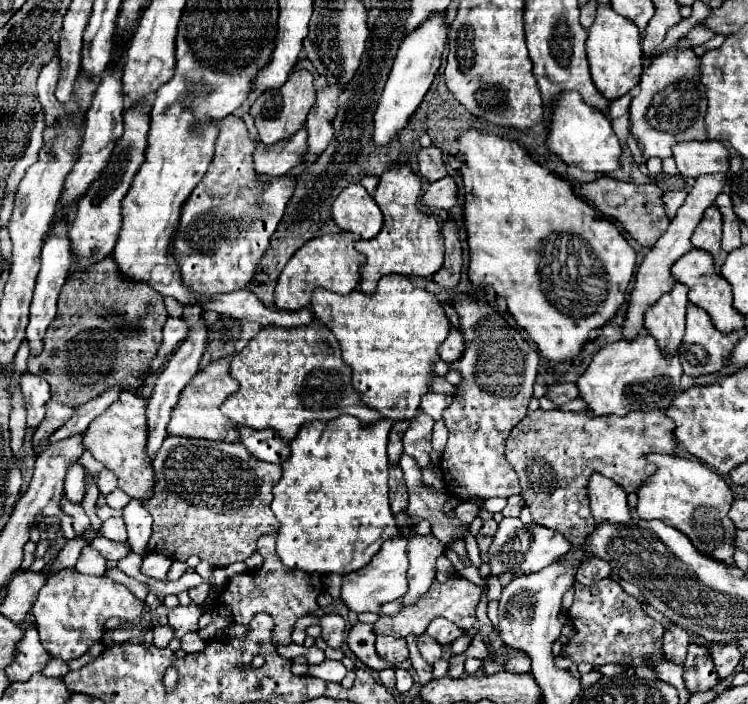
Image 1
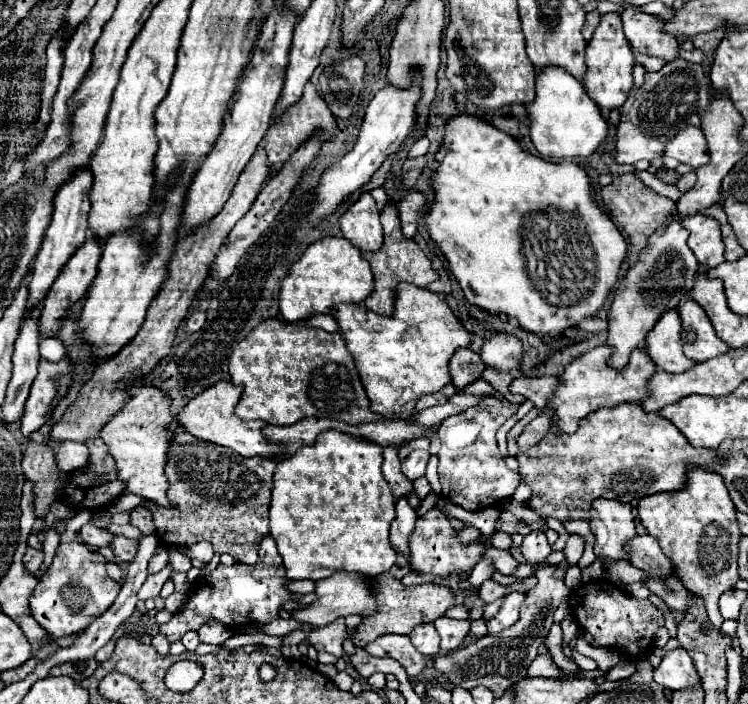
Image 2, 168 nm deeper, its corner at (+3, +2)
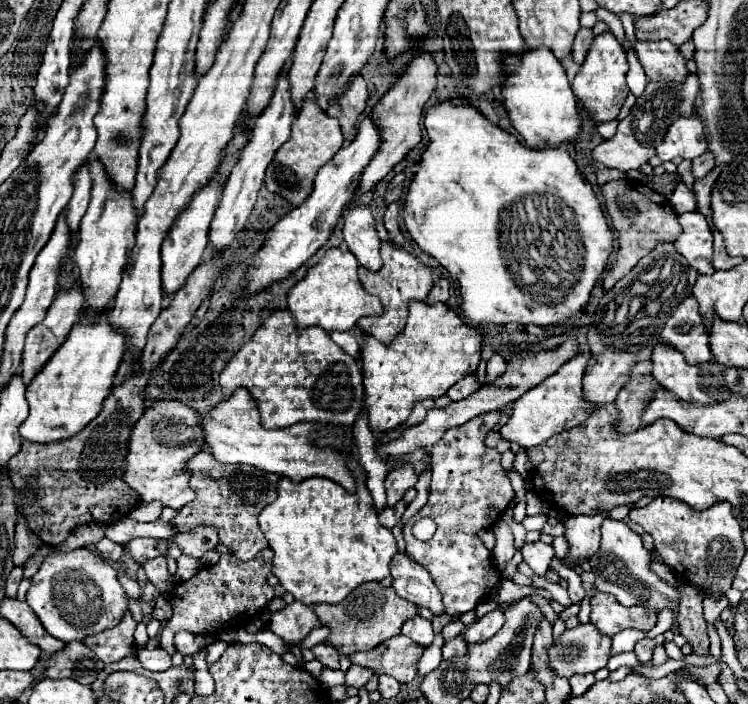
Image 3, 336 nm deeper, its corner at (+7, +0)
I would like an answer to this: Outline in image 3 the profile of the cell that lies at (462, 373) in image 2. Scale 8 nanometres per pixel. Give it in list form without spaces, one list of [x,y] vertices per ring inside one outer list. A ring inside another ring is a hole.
[[[476,374],[466,376],[464,380],[460,380],[456,386],[452,386],[452,388],[448,390],[448,398],[450,398],[452,402],[458,402],[458,400],[464,400],[466,396],[474,394],[478,388],[480,388],[480,386],[478,386],[478,382],[476,382]]]

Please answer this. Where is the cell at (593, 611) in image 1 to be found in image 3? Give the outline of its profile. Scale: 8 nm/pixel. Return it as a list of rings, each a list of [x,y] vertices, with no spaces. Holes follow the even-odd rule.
[[[596,592],[590,602],[592,602],[590,622],[596,624],[596,628],[606,636],[614,636],[626,628],[648,632],[656,624],[656,612],[648,612],[648,608],[640,606],[624,608],[604,592]]]

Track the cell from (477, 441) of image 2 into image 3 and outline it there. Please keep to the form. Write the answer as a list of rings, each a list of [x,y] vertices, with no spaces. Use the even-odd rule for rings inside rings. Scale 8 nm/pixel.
[[[488,412],[484,416],[478,416],[464,426],[450,428],[444,438],[430,448],[432,484],[428,502],[404,526],[408,556],[430,572],[450,616],[474,610],[478,602],[490,598],[490,594],[496,592],[502,580],[498,568],[492,564],[490,552],[476,536],[478,530],[496,524],[504,514],[502,510],[514,498],[510,478],[500,466],[500,452],[484,444],[486,434],[498,420],[500,412]],[[424,516],[436,522],[436,534],[428,542],[416,540],[412,533],[414,523]]]

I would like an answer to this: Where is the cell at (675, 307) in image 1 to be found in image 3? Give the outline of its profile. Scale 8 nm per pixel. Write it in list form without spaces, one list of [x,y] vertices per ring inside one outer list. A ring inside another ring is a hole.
[[[658,344],[654,346],[654,352],[652,352],[652,376],[658,380],[658,384],[670,392],[676,394],[678,400],[684,400],[684,402],[694,402],[694,404],[702,404],[702,406],[710,406],[710,404],[718,404],[718,402],[724,402],[732,396],[730,388],[726,386],[726,380],[724,380],[724,370],[720,364],[716,364],[714,360],[708,360],[700,366],[690,366],[686,364],[686,360],[680,356],[680,352],[672,352],[672,348],[664,346],[664,344]]]

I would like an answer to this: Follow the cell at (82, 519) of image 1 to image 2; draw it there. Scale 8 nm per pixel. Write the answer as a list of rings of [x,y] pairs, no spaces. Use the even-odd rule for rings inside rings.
[[[88,522],[86,526],[82,526],[80,536],[82,536],[82,540],[84,540],[86,544],[90,544],[90,546],[108,546],[108,542],[112,540],[112,534],[110,534],[108,530],[98,528],[98,526],[94,526],[92,522]]]

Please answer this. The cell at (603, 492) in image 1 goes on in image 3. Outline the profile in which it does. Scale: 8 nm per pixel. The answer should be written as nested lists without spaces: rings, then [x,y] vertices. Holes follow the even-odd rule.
[[[604,520],[602,524],[602,544],[600,550],[590,558],[592,572],[596,576],[596,588],[600,592],[612,594],[624,606],[642,606],[654,612],[664,608],[676,610],[680,604],[680,594],[660,576],[650,570],[652,554],[642,546],[642,538],[628,528],[626,522]]]

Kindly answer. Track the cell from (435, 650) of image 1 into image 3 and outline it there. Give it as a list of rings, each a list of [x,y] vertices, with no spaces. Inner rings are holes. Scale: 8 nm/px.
[[[414,616],[410,620],[404,622],[402,626],[402,634],[416,640],[420,646],[430,646],[434,640],[434,632],[432,632],[432,622],[422,618],[422,616]]]

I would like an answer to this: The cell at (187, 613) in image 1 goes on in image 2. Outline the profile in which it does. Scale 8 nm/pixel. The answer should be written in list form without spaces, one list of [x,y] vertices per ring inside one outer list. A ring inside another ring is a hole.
[[[270,534],[264,536],[258,548],[258,562],[254,566],[235,563],[231,566],[218,564],[218,568],[204,576],[200,582],[194,584],[190,598],[186,600],[184,608],[170,618],[170,622],[160,624],[160,632],[168,638],[168,642],[180,640],[188,630],[198,630],[208,620],[218,620],[230,628],[236,626],[252,626],[256,622],[266,624],[278,618],[282,604],[290,600],[292,594],[286,590],[285,569],[277,546]]]

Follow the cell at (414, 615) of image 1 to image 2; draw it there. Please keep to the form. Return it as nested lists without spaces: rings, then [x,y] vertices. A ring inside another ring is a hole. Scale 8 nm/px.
[[[382,574],[374,578],[374,594],[378,600],[378,610],[372,616],[364,616],[362,624],[358,626],[358,632],[354,636],[354,646],[366,646],[368,642],[376,640],[384,634],[410,634],[412,628],[434,622],[436,618],[444,616],[446,610],[454,606],[454,592],[448,586],[437,584],[422,584],[405,586],[392,574]],[[408,588],[408,590],[406,590]]]

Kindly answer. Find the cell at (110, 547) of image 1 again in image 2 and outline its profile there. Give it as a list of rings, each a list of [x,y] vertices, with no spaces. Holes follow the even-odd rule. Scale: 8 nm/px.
[[[114,536],[110,542],[110,550],[114,552],[116,562],[130,562],[132,554],[136,554],[136,540],[130,540],[124,536]]]

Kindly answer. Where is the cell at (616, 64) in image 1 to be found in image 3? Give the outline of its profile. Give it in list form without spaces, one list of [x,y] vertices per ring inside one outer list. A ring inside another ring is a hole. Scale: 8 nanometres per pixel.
[[[604,32],[594,38],[592,48],[580,66],[580,72],[572,80],[572,90],[578,102],[584,106],[584,110],[590,114],[590,118],[596,124],[610,122],[618,116],[626,96],[628,96],[628,86],[626,86],[626,72],[628,72],[628,60],[626,60],[626,50],[622,44],[614,38],[612,32]]]

